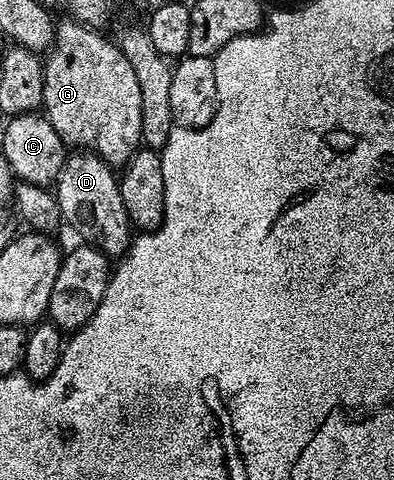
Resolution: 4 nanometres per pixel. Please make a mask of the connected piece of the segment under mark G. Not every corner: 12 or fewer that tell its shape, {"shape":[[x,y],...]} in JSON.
{"shape":[[72,18],[43,60],[64,145],[122,166],[141,86],[114,39]]}

